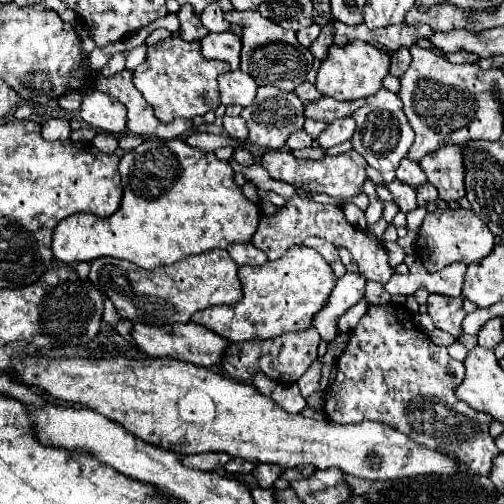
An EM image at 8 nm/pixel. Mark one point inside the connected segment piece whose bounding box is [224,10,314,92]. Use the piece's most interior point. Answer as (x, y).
(271, 55)

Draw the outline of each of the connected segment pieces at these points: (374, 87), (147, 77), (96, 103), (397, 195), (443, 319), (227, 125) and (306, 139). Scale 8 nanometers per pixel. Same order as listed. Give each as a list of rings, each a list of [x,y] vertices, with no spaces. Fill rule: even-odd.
[[[354,40],[344,46],[332,44],[328,50],[328,58],[320,64],[316,88],[334,100],[356,100],[366,98],[382,88],[382,80],[390,70],[390,56],[380,48],[374,48],[368,42]]]
[[[170,36],[158,46],[148,48],[146,60],[134,70],[134,86],[142,92],[146,102],[154,108],[154,116],[160,122],[174,118],[196,118],[220,104],[218,76],[228,72],[230,66],[220,60],[204,60],[200,54],[200,42],[186,42],[180,36]]]
[[[94,90],[90,94],[84,94],[82,106],[80,106],[80,118],[102,132],[122,132],[126,128],[126,108],[120,100]]]
[[[394,180],[394,182],[386,184],[386,186],[388,186],[388,190],[392,192],[392,196],[394,196],[392,202],[400,208],[400,212],[408,214],[410,210],[418,208],[418,204],[416,204],[416,192],[414,192],[410,186],[406,186],[406,184],[398,182],[398,180]]]
[[[430,294],[428,296],[428,314],[438,330],[450,332],[452,336],[458,336],[462,332],[460,324],[466,316],[466,312],[462,308],[462,298]]]
[[[224,116],[224,130],[228,132],[230,138],[236,138],[236,140],[246,140],[246,138],[248,138],[246,122],[244,122],[240,116],[238,116],[238,118]]]
[[[298,130],[298,132],[290,134],[290,136],[288,136],[288,142],[286,142],[286,146],[288,146],[290,150],[296,150],[296,148],[308,148],[310,144],[312,144],[312,138],[310,138],[304,130]]]

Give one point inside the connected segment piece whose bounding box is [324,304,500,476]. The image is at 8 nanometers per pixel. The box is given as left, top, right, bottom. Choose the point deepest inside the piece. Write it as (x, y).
(391, 371)

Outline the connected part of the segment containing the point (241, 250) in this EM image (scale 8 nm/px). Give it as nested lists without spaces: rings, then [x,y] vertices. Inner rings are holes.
[[[230,244],[230,248],[226,248],[226,250],[238,266],[264,264],[268,260],[266,254],[262,250],[258,250],[256,246],[252,246],[252,244]]]

